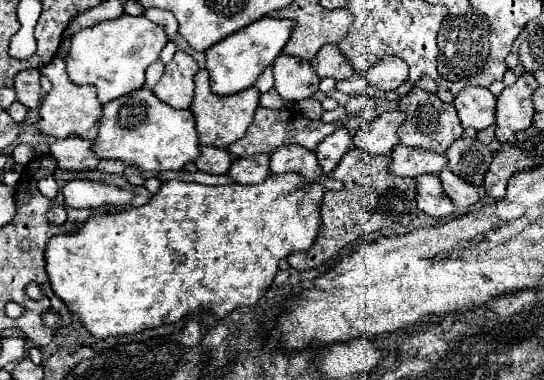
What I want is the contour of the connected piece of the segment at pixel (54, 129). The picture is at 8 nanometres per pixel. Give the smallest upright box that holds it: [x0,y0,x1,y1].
[39,57,103,139]

